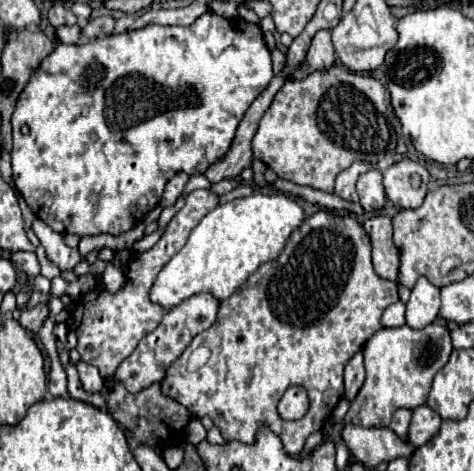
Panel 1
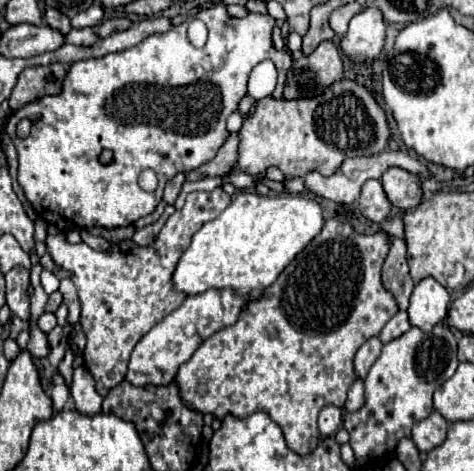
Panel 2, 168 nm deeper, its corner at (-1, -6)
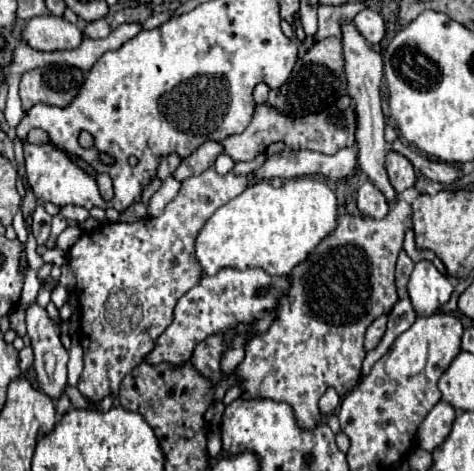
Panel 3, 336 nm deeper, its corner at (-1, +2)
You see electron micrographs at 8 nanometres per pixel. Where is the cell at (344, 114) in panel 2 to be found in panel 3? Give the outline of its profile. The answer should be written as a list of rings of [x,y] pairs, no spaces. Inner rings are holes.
[[[345,94],[339,96],[333,106],[305,116],[285,116],[283,112],[277,112],[277,108],[273,108],[271,104],[257,104],[249,126],[241,134],[225,138],[221,144],[225,146],[223,152],[229,154],[235,162],[257,158],[269,148],[269,142],[283,142],[289,150],[317,150],[333,154],[345,146],[357,144],[355,130],[357,130],[357,114],[351,96]]]

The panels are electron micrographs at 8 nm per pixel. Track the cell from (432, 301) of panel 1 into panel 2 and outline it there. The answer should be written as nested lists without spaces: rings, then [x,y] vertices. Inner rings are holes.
[[[423,278],[419,284],[415,284],[409,300],[407,312],[411,324],[429,332],[429,328],[433,328],[445,318],[449,302],[449,292],[435,278]]]

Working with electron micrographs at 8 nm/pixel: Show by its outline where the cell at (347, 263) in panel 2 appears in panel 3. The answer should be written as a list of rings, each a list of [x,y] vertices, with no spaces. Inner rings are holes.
[[[399,200],[391,206],[389,214],[381,220],[375,218],[359,218],[359,216],[339,216],[337,218],[337,228],[305,258],[293,272],[289,274],[289,290],[287,294],[279,300],[277,308],[273,310],[273,324],[269,326],[267,332],[253,332],[251,324],[237,324],[235,328],[213,334],[207,340],[203,340],[203,346],[199,344],[193,350],[191,364],[201,372],[201,376],[209,378],[213,388],[225,378],[229,378],[221,370],[221,358],[223,354],[231,348],[233,336],[245,336],[245,358],[237,366],[235,374],[241,382],[237,386],[243,390],[241,398],[245,400],[275,400],[275,402],[287,402],[293,406],[295,420],[299,428],[303,430],[313,430],[319,420],[319,398],[325,394],[327,388],[335,388],[337,394],[347,396],[357,382],[361,374],[361,362],[365,358],[363,350],[363,336],[367,326],[383,316],[389,314],[391,308],[395,306],[397,292],[395,292],[395,282],[393,282],[393,272],[395,272],[395,262],[397,254],[403,248],[403,234],[405,230],[411,228],[411,206],[405,200]]]

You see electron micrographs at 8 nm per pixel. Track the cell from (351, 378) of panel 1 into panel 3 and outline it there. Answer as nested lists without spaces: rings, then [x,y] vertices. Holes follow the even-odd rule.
[[[381,316],[377,318],[365,332],[365,352],[377,348],[377,344],[381,342],[383,338],[383,332],[385,332],[385,324],[387,324],[387,316]]]

